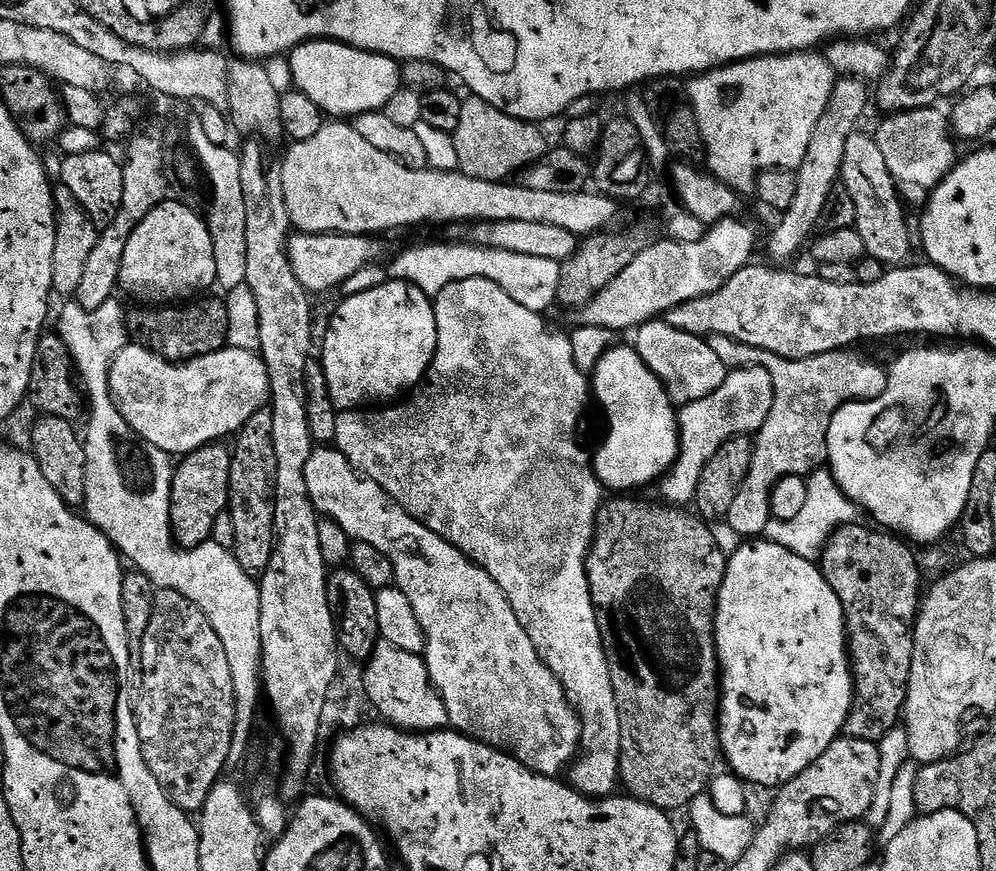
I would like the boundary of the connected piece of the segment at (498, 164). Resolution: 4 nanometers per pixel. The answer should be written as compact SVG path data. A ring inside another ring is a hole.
M465 99L462 106L462 118L458 118L458 130L451 133L454 150L458 154L459 171L466 173L470 178L504 182L512 178L515 172L523 173L532 165L541 163L549 151L550 144L544 141L543 134L536 128L539 127L535 123L507 116L505 112L490 106L485 100Z

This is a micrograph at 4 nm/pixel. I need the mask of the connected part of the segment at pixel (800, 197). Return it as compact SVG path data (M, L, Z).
M851 78L837 79L830 102L826 106L822 118L818 118L818 126L814 126L814 134L810 140L810 146L807 147L806 158L796 170L795 198L787 212L779 217L780 225L773 230L772 237L768 240L768 256L772 259L769 261L780 266L787 265L784 263L794 259L799 254L800 247L804 243L805 247L809 243L810 237L817 231L817 229L815 230L816 222L823 219L834 190L832 184L834 182L836 184L841 175L845 146L849 138L857 131L856 123L859 122L868 100L870 104L870 92L864 88L867 87L861 81Z

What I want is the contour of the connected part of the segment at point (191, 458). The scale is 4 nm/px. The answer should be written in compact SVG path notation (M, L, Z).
M224 442L205 444L203 448L188 453L175 465L172 473L172 493L170 494L170 532L173 537L181 536L184 542L193 545L203 543L204 536L200 528L204 524L212 524L226 508L225 497L230 480L232 454L229 445Z

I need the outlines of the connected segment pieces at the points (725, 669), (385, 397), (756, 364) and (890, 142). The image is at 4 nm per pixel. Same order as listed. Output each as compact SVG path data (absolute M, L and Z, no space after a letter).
M760 538L755 542L744 542L736 553L727 557L724 577L714 596L716 604L716 652L714 659L718 665L718 720L720 716L720 748L724 751L724 760L729 764L731 775L739 778L745 785L761 784L764 788L775 789L792 780L806 766L813 764L820 755L841 735L847 712L852 708L854 691L854 672L850 667L850 653L846 647L846 625L844 611L826 582L823 572L809 557L799 556L782 546Z
M393 279L387 283L346 297L328 324L324 349L318 353L318 359L324 368L332 407L336 410L368 410L373 406L387 405L415 388L432 364L432 356L436 353L436 309L433 301L411 284Z
M725 336L707 337L710 350L724 363L725 368L764 368L774 386L774 402L766 422L755 433L756 445L752 448L752 461L747 461L744 481L726 515L728 528L740 538L760 538L772 516L768 504L772 485L787 476L807 477L821 463L828 443L828 423L832 415L843 406L856 400L873 400L886 390L888 373L872 360L851 356L848 350L822 354L805 360L783 360L780 356L754 346L734 342Z
M935 107L914 108L907 112L891 113L873 133L873 140L880 151L880 159L885 163L886 172L897 185L913 184L916 188L931 190L943 182L945 176L957 163L956 148L952 145L950 124Z

